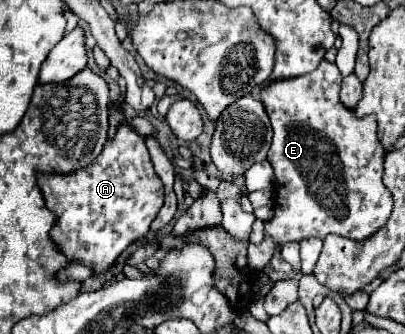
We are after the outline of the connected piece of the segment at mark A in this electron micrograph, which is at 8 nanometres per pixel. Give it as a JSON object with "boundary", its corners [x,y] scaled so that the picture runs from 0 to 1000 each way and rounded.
{"boundary":[[[299,374],[284,416],[259,428],[249,464],[215,506],[180,524],[111,518],[91,542],[116,620],[146,644],[126,710],[175,781],[210,787],[235,817],[264,811],[304,746],[363,704],[407,584],[363,434],[323,374]]]}

